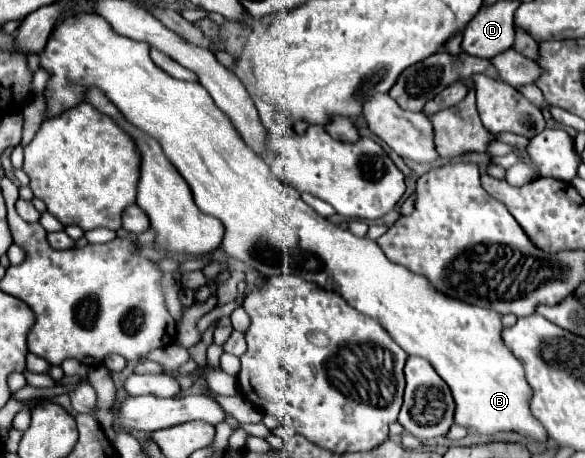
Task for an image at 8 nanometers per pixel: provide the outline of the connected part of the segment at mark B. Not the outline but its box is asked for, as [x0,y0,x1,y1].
[41,16,545,442]

